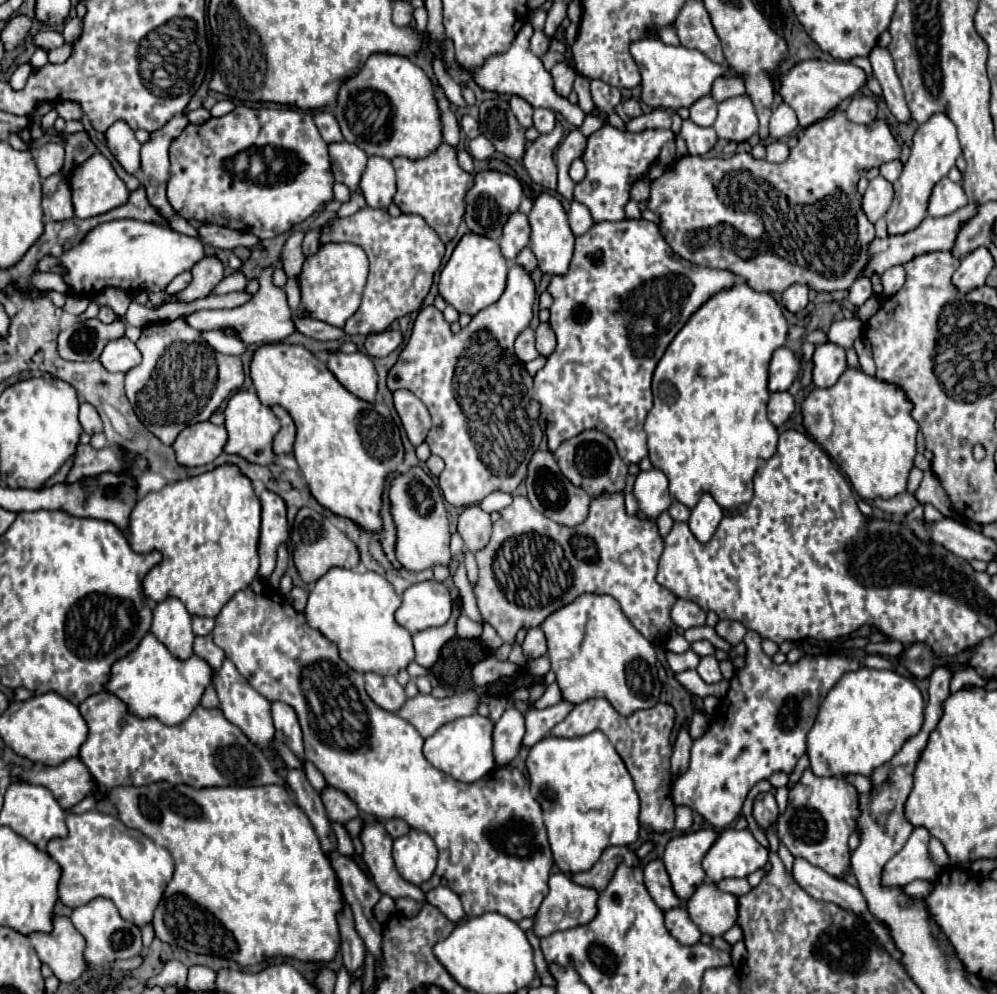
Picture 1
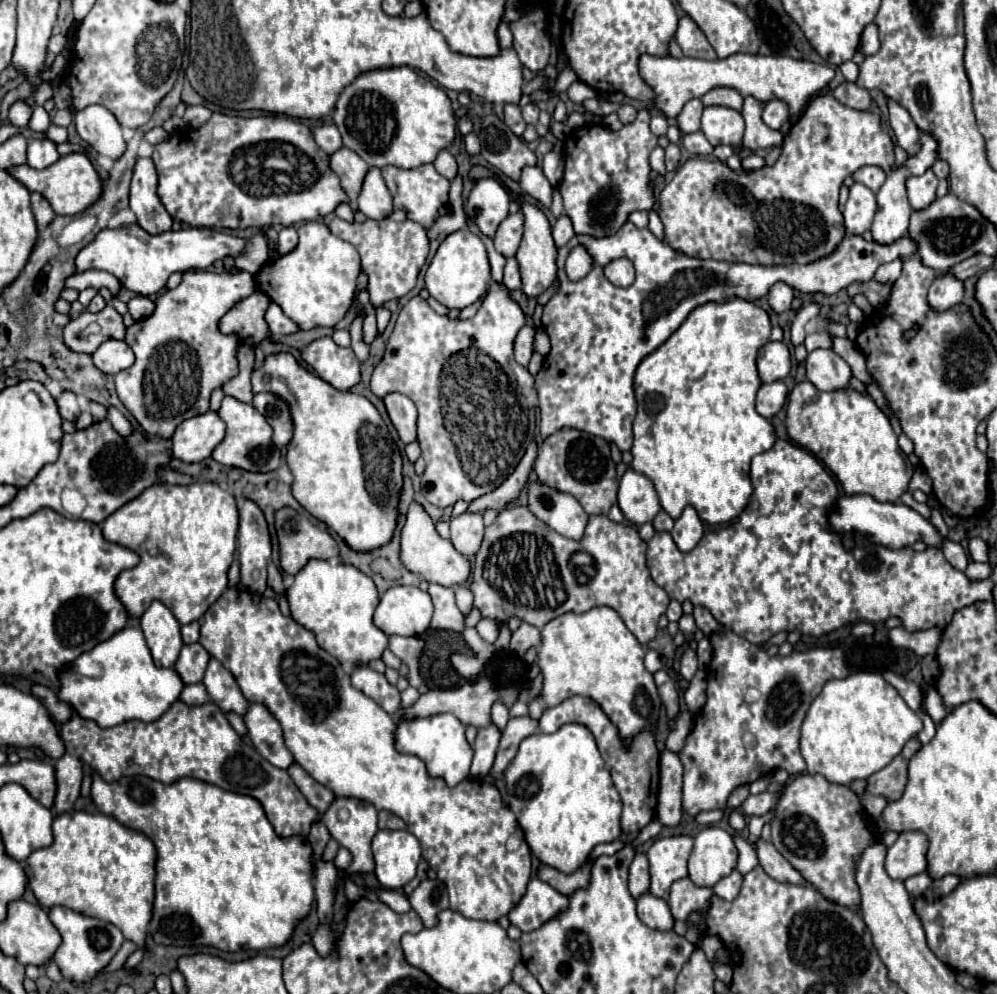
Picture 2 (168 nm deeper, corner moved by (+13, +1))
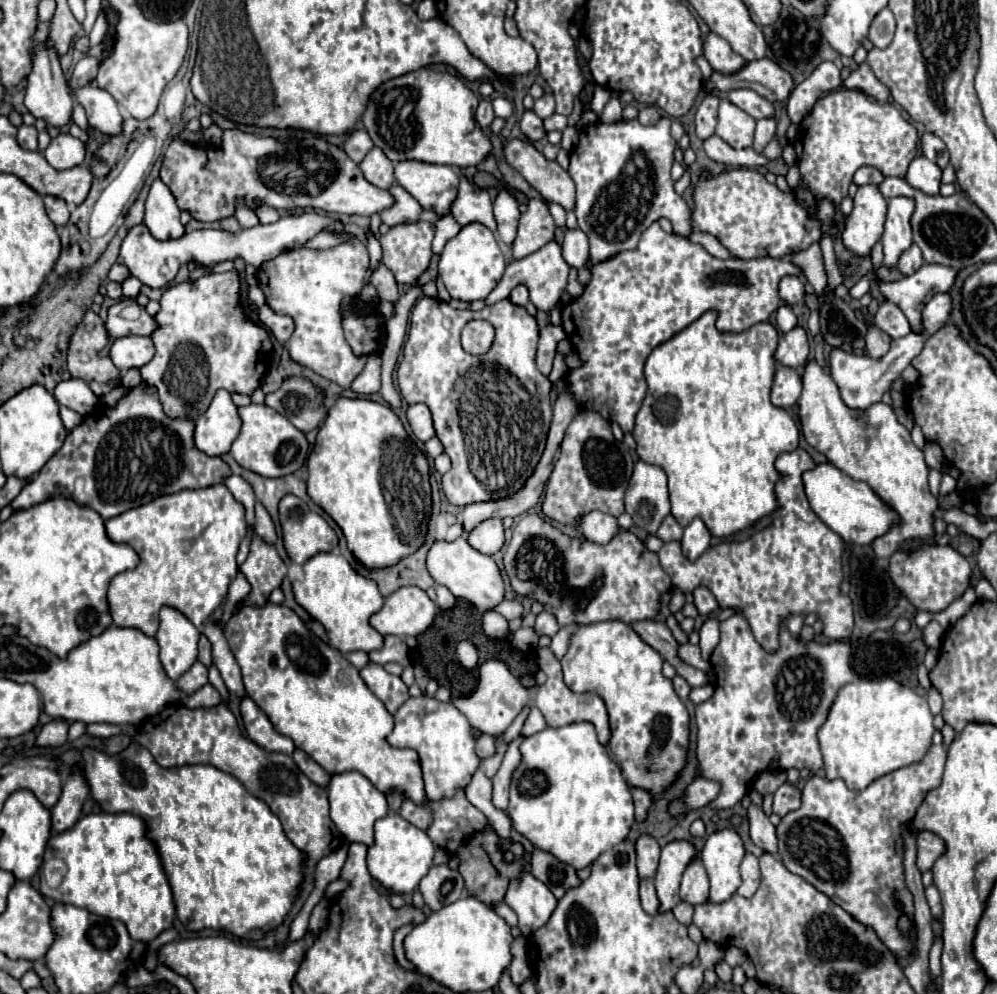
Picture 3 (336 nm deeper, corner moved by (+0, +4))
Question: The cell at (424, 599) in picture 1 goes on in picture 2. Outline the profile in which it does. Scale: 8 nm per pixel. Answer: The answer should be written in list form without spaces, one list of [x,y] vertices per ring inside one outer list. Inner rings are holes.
[[[391,587],[383,593],[373,623],[385,635],[403,635],[417,637],[421,635],[431,621],[433,603],[427,591],[419,587]]]

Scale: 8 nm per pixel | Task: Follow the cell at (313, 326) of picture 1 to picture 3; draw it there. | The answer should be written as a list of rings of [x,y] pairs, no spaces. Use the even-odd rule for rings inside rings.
[[[266,304],[260,308],[258,316],[260,316],[260,322],[276,336],[276,340],[280,340],[282,344],[288,342],[288,338],[290,338],[292,332],[294,332],[294,320],[292,320],[290,316],[276,314],[276,312],[274,312],[270,306],[266,306]]]

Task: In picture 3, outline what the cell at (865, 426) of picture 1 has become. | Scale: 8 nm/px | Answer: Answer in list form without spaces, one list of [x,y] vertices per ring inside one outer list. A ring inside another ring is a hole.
[[[814,360],[806,364],[802,382],[804,390],[798,400],[798,414],[804,440],[818,452],[822,452],[838,470],[846,472],[854,480],[872,486],[872,490],[902,516],[900,526],[874,540],[872,548],[876,556],[888,558],[908,538],[932,538],[932,512],[938,508],[939,503],[928,490],[928,466],[924,462],[922,450],[914,446],[910,432],[898,422],[892,406],[878,402],[862,412],[846,408],[840,398],[838,386],[830,378],[830,374]]]

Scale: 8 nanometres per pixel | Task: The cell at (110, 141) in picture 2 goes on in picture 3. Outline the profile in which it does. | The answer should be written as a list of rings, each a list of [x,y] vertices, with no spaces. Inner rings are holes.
[[[94,84],[78,88],[74,92],[76,102],[80,102],[86,110],[88,116],[88,124],[96,130],[100,130],[106,136],[118,136],[122,134],[122,112],[116,104],[116,100],[106,92],[96,88]]]

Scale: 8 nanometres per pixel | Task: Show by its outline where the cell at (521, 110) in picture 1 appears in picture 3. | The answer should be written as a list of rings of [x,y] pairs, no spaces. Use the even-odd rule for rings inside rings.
[[[526,110],[524,112],[524,116],[522,116],[522,120],[520,120],[520,128],[522,128],[522,132],[524,132],[524,136],[528,138],[528,140],[540,140],[546,132],[544,132],[544,126],[542,126],[542,118],[538,118],[532,110]]]

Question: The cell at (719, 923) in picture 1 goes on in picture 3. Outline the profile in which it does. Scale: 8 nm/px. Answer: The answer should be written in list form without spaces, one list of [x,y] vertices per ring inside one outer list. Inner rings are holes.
[[[696,858],[684,872],[684,878],[680,884],[680,898],[682,902],[696,906],[696,904],[706,904],[708,896],[710,896],[708,876],[700,858]]]

